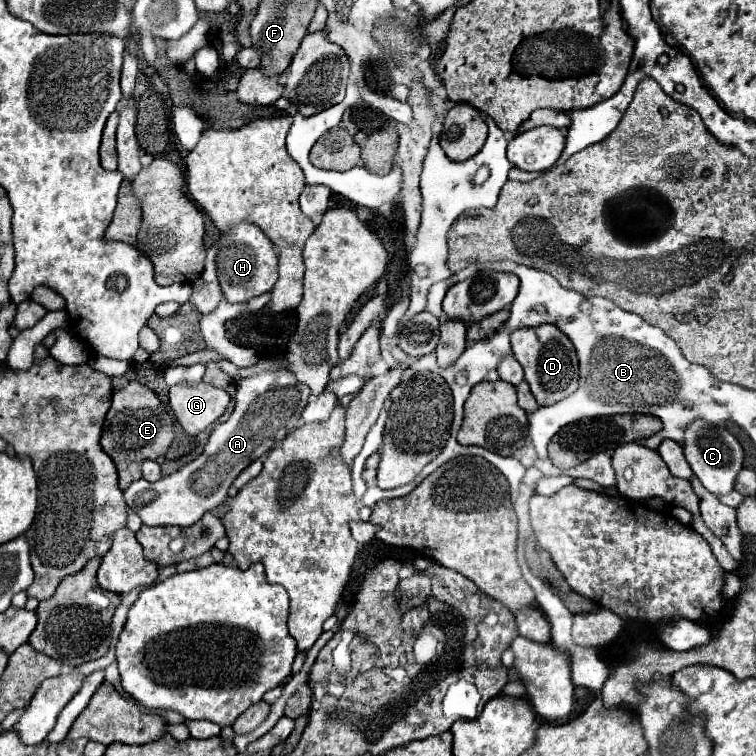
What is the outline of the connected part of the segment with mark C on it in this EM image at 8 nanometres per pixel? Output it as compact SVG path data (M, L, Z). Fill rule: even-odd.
M695 419L687 429L685 429L685 439L683 439L683 451L685 459L691 465L693 473L699 477L699 481L705 485L715 495L725 495L733 491L733 483L737 473L743 467L743 449L739 441L725 431L721 425L711 425L705 419ZM721 429L721 431L715 431Z

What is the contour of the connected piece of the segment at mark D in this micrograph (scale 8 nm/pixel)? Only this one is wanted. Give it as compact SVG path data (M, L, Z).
M543 323L537 327L523 327L511 333L511 347L515 359L525 369L525 379L531 387L539 405L553 405L577 389L579 379L579 361L575 347L567 335L563 335L555 325Z

